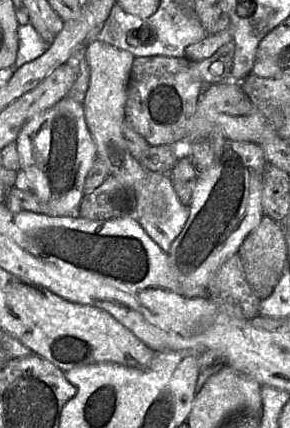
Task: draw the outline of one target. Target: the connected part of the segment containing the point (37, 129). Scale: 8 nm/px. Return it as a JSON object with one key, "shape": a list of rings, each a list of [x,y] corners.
{"shape":[[[66,96],[51,108],[33,116],[20,130],[16,146],[33,191],[50,207],[51,214],[76,215],[85,195],[86,176],[98,158],[83,104]]]}

